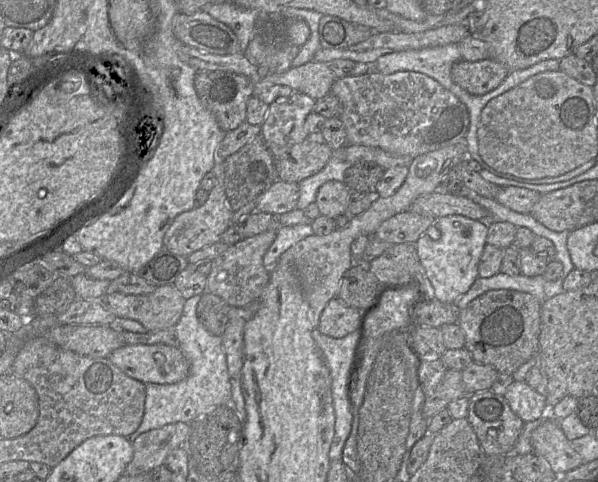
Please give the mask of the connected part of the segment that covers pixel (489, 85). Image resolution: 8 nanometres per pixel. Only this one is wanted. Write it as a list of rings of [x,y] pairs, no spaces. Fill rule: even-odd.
[[[493,59],[460,60],[451,69],[453,82],[471,95],[484,95],[494,90],[508,74],[509,70]]]

